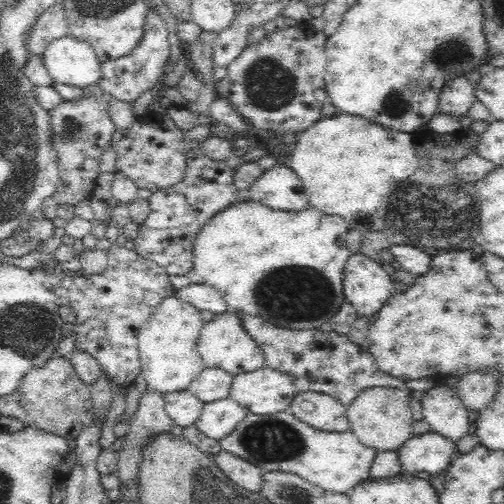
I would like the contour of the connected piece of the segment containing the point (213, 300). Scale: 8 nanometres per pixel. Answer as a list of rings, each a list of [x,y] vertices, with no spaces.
[[[190,284],[175,291],[175,295],[180,300],[192,304],[198,310],[208,310],[212,314],[218,315],[229,310],[227,302],[216,288],[205,284]]]

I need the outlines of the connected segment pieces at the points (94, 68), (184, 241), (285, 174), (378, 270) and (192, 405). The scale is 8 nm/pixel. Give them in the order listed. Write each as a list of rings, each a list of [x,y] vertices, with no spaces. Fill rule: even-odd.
[[[70,35],[53,40],[42,56],[46,71],[58,83],[82,89],[102,76],[101,63],[92,48]]]
[[[200,147],[185,150],[187,164],[184,178],[175,185],[152,193],[150,212],[139,225],[133,251],[164,268],[169,276],[188,276],[193,265],[193,244],[200,229],[215,214],[236,204],[238,189],[233,183],[233,169],[224,161],[212,160]]]
[[[284,161],[266,170],[247,190],[251,194],[250,198],[252,201],[259,202],[274,210],[296,211],[308,207],[308,196],[304,192],[302,180],[298,178],[298,175]]]
[[[362,253],[350,257],[344,271],[343,293],[358,317],[370,319],[396,291],[395,279],[388,275],[380,264]]]
[[[188,387],[178,392],[166,392],[163,401],[168,416],[183,428],[194,424],[202,412],[203,402]]]

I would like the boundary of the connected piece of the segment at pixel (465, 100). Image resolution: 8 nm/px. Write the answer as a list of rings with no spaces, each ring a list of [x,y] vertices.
[[[452,76],[438,94],[438,111],[459,117],[467,115],[470,106],[476,100],[475,90],[465,76]]]

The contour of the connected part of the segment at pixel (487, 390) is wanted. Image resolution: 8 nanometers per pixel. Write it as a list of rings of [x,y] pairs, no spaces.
[[[492,371],[469,372],[458,380],[456,388],[457,395],[468,412],[482,411],[496,394],[496,377]]]

